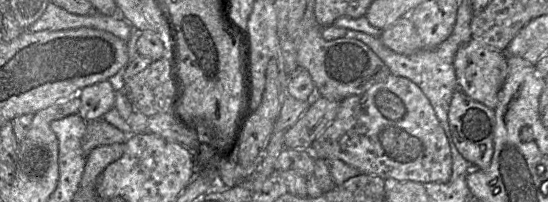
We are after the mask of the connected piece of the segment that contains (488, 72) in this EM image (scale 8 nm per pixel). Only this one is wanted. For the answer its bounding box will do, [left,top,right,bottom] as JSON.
[454,37,507,108]

